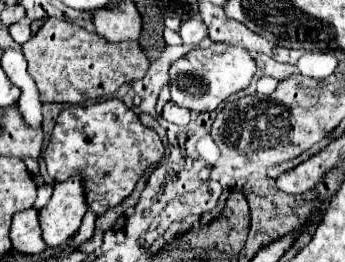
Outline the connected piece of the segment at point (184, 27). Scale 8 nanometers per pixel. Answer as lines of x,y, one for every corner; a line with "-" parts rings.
191,18
191,20
187,20
187,22
181,24
179,35
183,38
185,44
197,46
203,38
207,38
207,28
205,28
205,24
201,20

